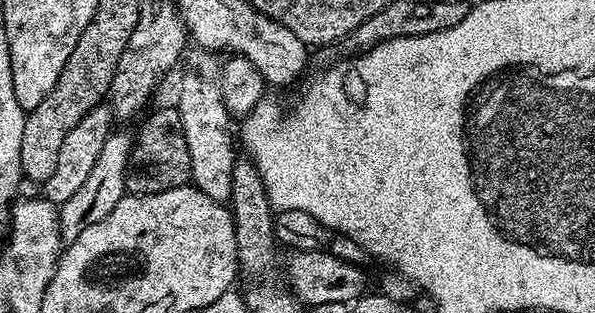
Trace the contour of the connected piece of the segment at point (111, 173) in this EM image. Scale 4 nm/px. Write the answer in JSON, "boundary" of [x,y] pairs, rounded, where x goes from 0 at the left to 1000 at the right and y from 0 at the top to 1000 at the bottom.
{"boundary":[[[193,415],[175,450],[175,476],[168,476],[168,502],[161,502],[161,527],[155,527],[155,553],[141,575],[141,591],[114,629],[97,661],[97,716],[104,748],[106,780],[116,783],[148,732],[148,719],[161,719],[161,706],[175,706],[188,668],[203,642],[205,626],[213,620],[212,550],[218,543],[218,482],[225,473],[227,435],[212,419]]]}

